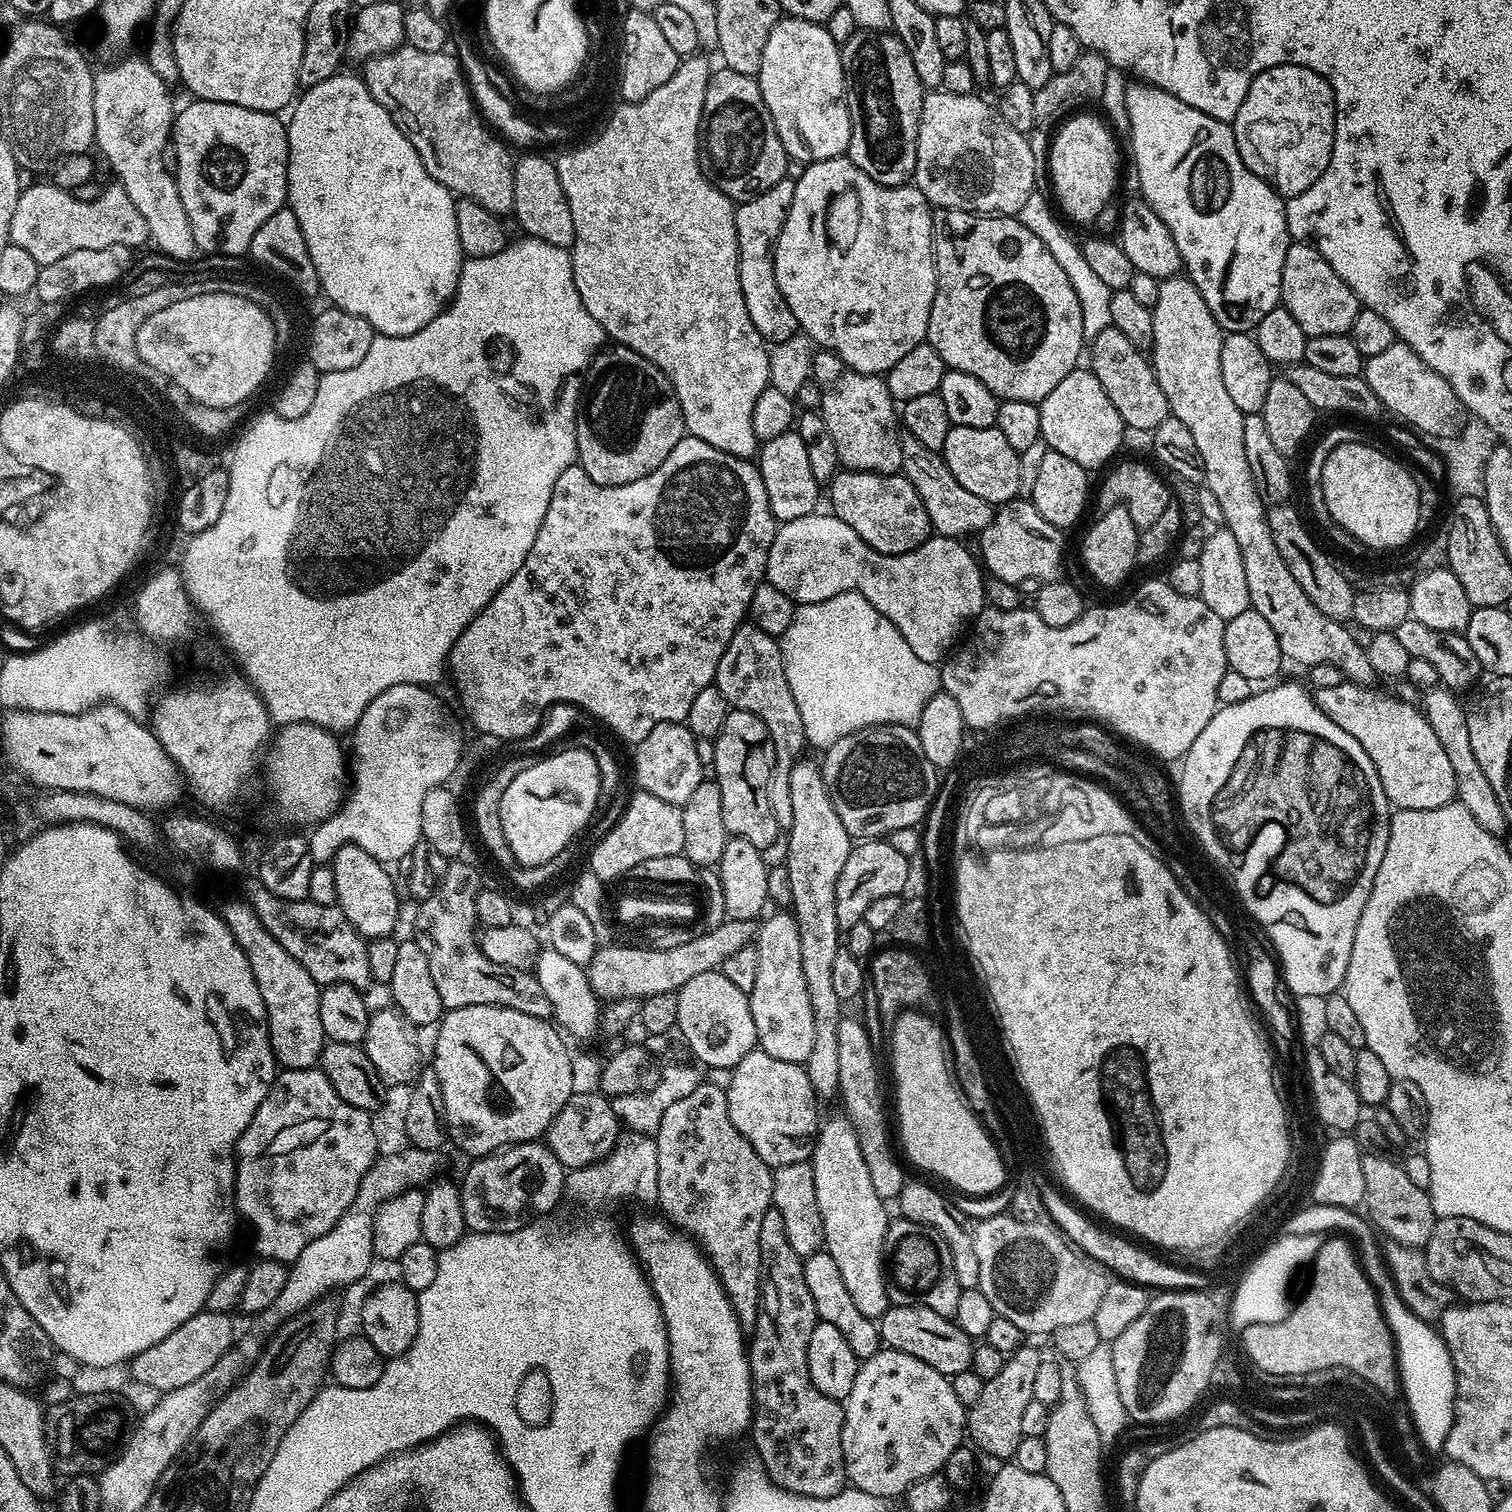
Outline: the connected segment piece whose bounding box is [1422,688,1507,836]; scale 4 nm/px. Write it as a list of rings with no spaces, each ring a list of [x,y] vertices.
[[[1446,688],[1429,689],[1423,696],[1422,711],[1427,721],[1430,722],[1431,729],[1438,737],[1438,742],[1442,745],[1442,750],[1446,753],[1454,770],[1456,782],[1456,795],[1458,802],[1466,806],[1466,810],[1474,816],[1474,820],[1488,833],[1499,835],[1507,820],[1502,812],[1502,806],[1498,803],[1497,795],[1494,794],[1493,787],[1486,779],[1474,750],[1471,749],[1470,734],[1466,727],[1464,708],[1458,704],[1457,698]]]

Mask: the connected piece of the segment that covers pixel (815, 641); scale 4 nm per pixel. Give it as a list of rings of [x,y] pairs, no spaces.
[[[843,592],[834,598],[826,598],[826,602],[799,605],[790,626],[786,626],[784,633],[779,636],[778,643],[786,670],[786,682],[790,682],[790,694],[794,694],[794,702],[798,702],[798,714],[802,714],[804,739],[811,747],[813,744],[814,747],[820,748],[819,750],[826,750],[838,738],[874,724],[915,725],[920,719],[926,702],[941,691],[939,667],[930,662],[922,662],[922,658],[918,658],[918,654],[914,654],[914,650],[910,650],[910,642],[906,642],[906,638],[902,638],[902,634],[894,626],[894,622],[890,622],[890,618],[878,614],[878,610],[874,610],[874,606],[870,606],[870,602],[866,602],[866,598],[857,592]]]

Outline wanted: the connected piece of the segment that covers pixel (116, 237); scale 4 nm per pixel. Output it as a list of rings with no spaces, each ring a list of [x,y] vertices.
[[[54,182],[48,184],[32,184],[23,189],[14,206],[14,218],[10,218],[9,241],[22,250],[27,250],[30,258],[41,266],[50,262],[58,262],[58,258],[66,258],[66,254],[74,254],[74,250],[102,250],[106,246],[126,246],[127,248],[139,249],[139,244],[148,244],[150,237],[146,218],[138,214],[138,206],[130,202],[126,190],[119,182],[112,185],[101,194],[97,200],[75,200],[71,191],[59,188]]]

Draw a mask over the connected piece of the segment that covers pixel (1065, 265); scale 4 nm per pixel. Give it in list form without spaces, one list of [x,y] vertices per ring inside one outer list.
[[[1033,190],[1030,198],[1026,198],[1018,218],[1022,222],[1022,226],[1026,226],[1026,230],[1030,230],[1030,234],[1042,238],[1042,246],[1046,246],[1046,250],[1050,250],[1050,254],[1054,254],[1058,266],[1062,266],[1062,270],[1066,270],[1066,278],[1070,278],[1070,286],[1074,286],[1074,294],[1078,294],[1078,302],[1082,306],[1082,326],[1085,337],[1097,336],[1099,332],[1106,330],[1111,325],[1110,298],[1113,289],[1108,288],[1106,282],[1102,282],[1091,272],[1090,266],[1087,265],[1086,258],[1080,249],[1080,244],[1068,237],[1067,230],[1056,221],[1057,213],[1054,211],[1050,200],[1049,204],[1040,190]]]

